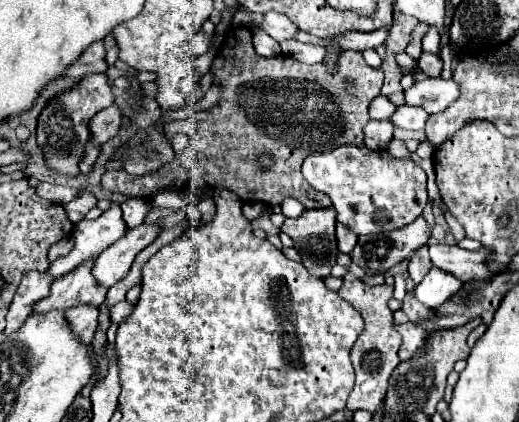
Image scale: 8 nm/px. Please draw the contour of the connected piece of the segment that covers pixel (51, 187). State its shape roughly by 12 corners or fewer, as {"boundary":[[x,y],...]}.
{"boundary":[[40,182],[36,192],[54,204],[68,204],[74,188]]}

